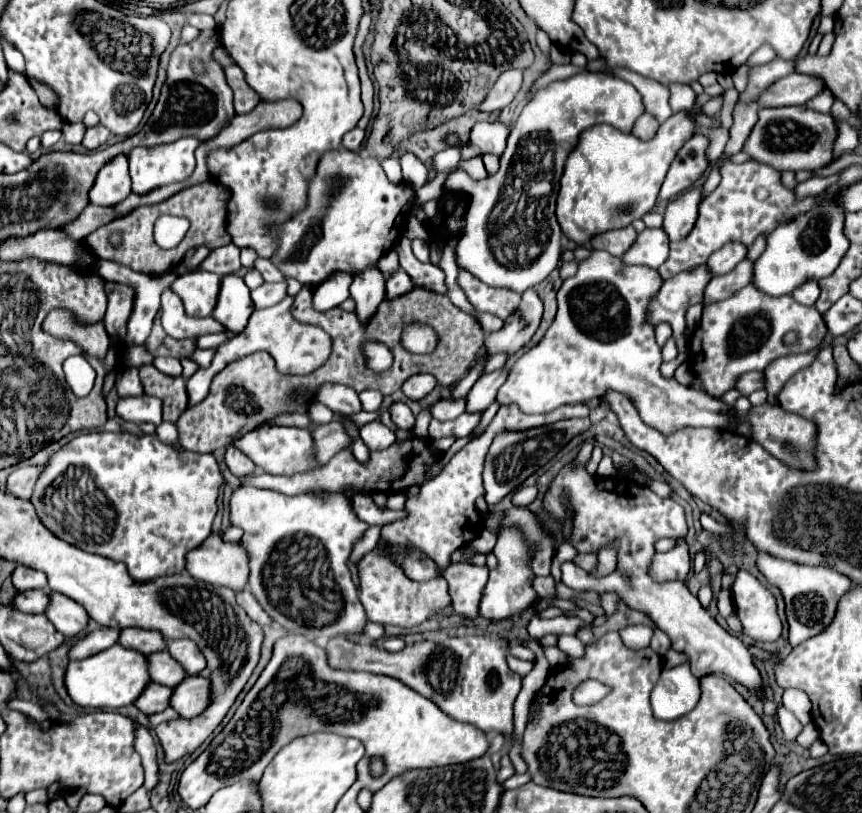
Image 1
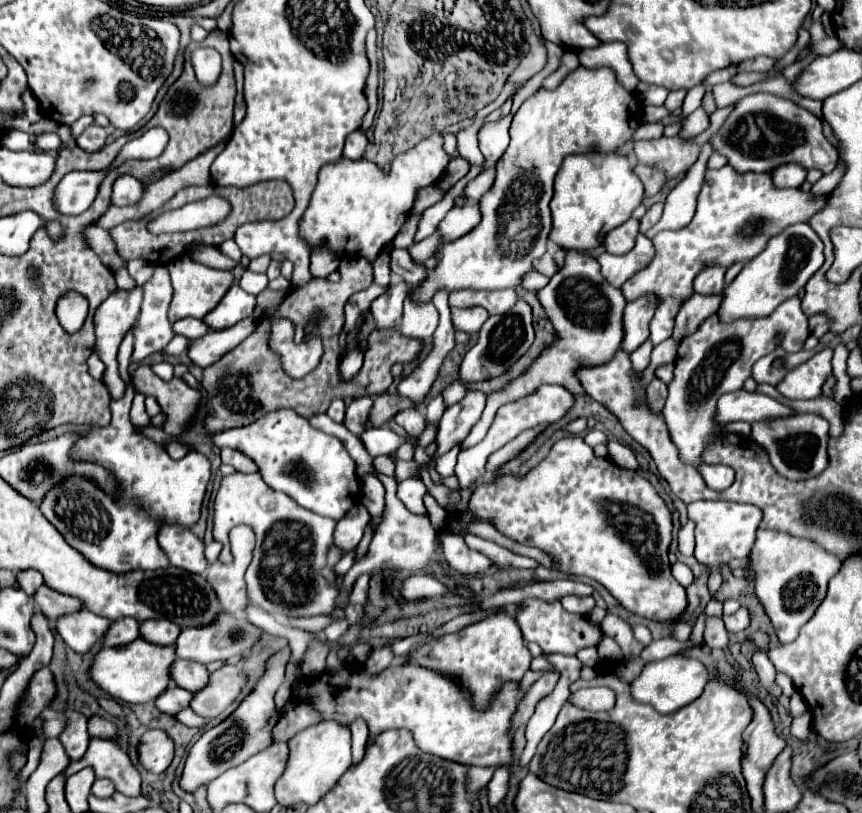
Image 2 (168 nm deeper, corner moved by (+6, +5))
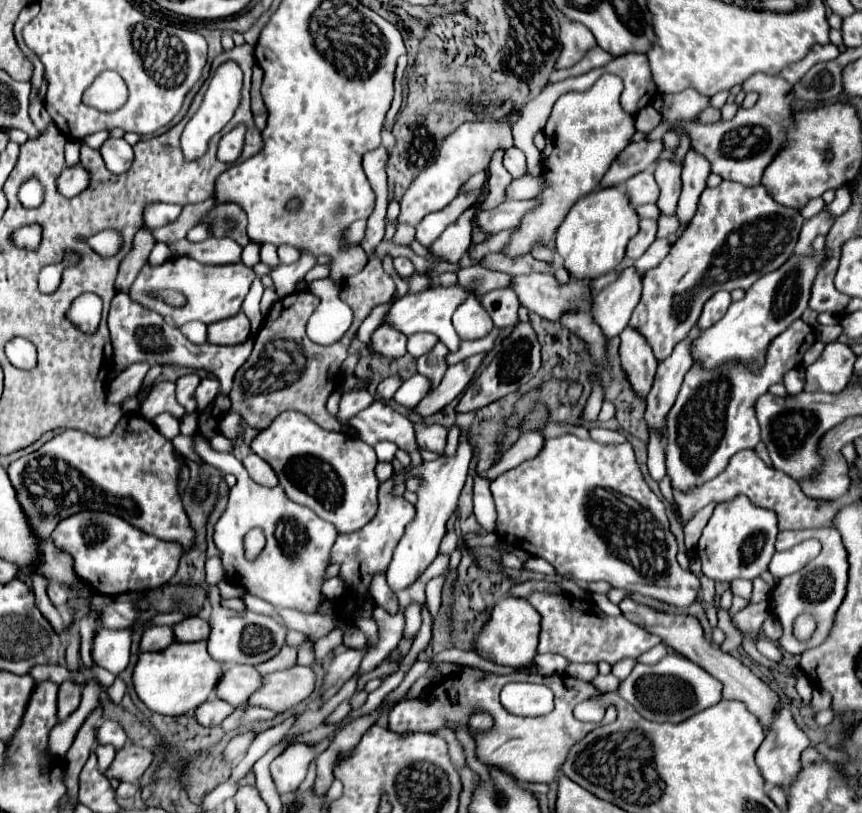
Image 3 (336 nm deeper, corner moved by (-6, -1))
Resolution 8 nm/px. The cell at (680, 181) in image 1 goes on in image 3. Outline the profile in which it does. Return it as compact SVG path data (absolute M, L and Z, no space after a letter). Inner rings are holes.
M645 170L641 174L635 174L633 178L629 178L623 184L623 190L629 196L631 206L655 204L657 202L657 194L659 194L659 186L653 180L653 172L649 172L649 170Z

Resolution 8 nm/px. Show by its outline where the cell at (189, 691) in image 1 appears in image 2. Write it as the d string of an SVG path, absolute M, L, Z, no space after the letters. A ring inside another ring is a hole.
M223 666L209 674L205 688L197 690L191 700L191 710L205 718L219 716L241 692L243 670L239 666Z

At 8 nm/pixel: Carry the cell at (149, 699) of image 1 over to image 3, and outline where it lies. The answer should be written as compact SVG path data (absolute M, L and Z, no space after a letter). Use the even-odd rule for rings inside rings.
M215 698L215 700L209 700L205 702L201 708L197 708L197 722L201 722L203 726L219 726L229 714L233 714L235 708L221 700L221 698Z

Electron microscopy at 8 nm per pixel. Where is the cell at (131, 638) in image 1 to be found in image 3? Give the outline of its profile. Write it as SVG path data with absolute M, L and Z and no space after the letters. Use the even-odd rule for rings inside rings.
M193 616L193 618L187 618L181 624L173 626L173 630L175 630L177 642L197 642L197 640L207 640L211 626L207 620Z

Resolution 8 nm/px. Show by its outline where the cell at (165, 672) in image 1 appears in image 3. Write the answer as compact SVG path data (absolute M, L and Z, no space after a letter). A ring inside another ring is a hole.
M251 664L227 666L225 678L221 678L221 686L215 692L219 698L223 698L229 704L233 704L235 708L239 708L239 706L249 704L251 694L261 688L261 682L263 682L263 676Z

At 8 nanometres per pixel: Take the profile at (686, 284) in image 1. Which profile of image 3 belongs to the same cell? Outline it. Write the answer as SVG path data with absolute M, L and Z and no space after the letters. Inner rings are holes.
M627 326L621 332L619 354L621 354L621 366L627 374L627 380L635 396L645 400L645 396L651 390L653 376L657 372L657 358L653 350L649 350L649 344L645 342L645 338L641 338L641 334L637 334L637 330Z

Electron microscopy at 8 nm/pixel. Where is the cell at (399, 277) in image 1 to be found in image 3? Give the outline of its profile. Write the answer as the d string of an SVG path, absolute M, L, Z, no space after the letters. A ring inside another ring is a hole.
M379 326L371 336L369 352L383 358L401 358L407 354L407 336L389 330L389 326Z

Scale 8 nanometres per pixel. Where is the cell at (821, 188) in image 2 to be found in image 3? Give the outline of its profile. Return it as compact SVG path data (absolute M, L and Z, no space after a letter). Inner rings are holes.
M823 210L823 212L819 212L815 218L811 218L811 220L807 220L805 224L803 224L803 230L801 230L801 234L799 234L799 244L795 246L795 252L793 254L797 254L797 256L801 256L801 254L813 254L811 250L811 244L813 244L813 240L815 240L815 236L819 236L819 234L827 234L829 232L829 228L831 228L831 224L833 224L833 218Z

